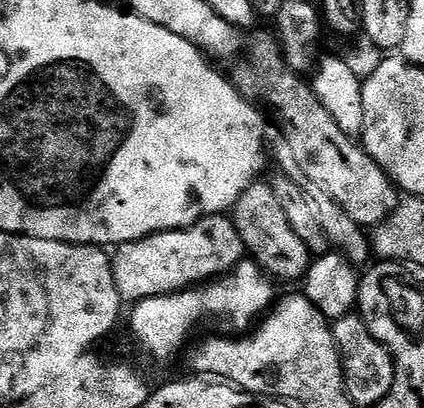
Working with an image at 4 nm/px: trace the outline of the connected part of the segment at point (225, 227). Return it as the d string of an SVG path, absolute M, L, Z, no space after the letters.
M228 216L205 217L187 229L172 229L169 233L156 233L142 241L116 246L112 258L115 287L125 303L179 293L182 289L224 277L245 256L243 239Z

